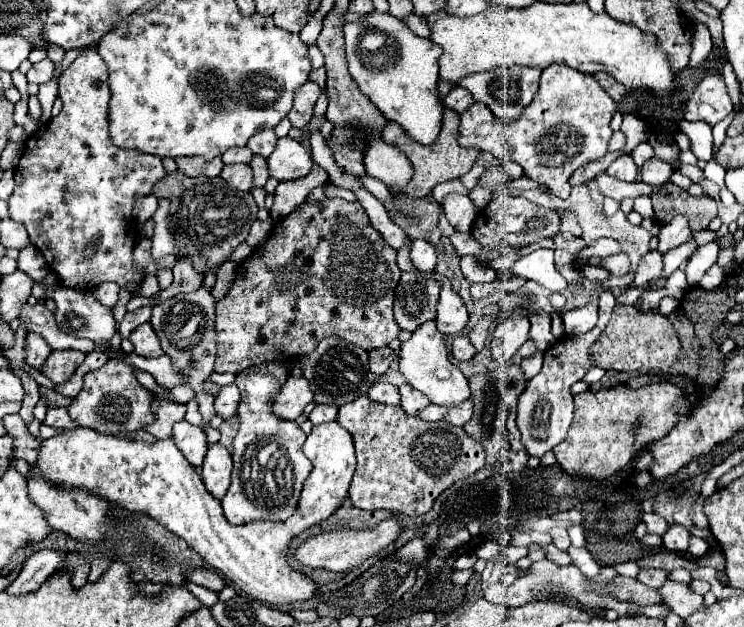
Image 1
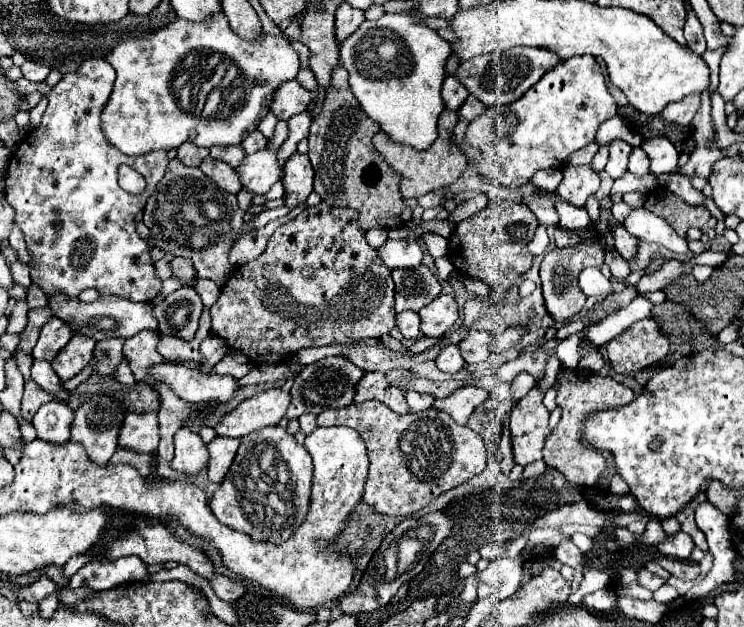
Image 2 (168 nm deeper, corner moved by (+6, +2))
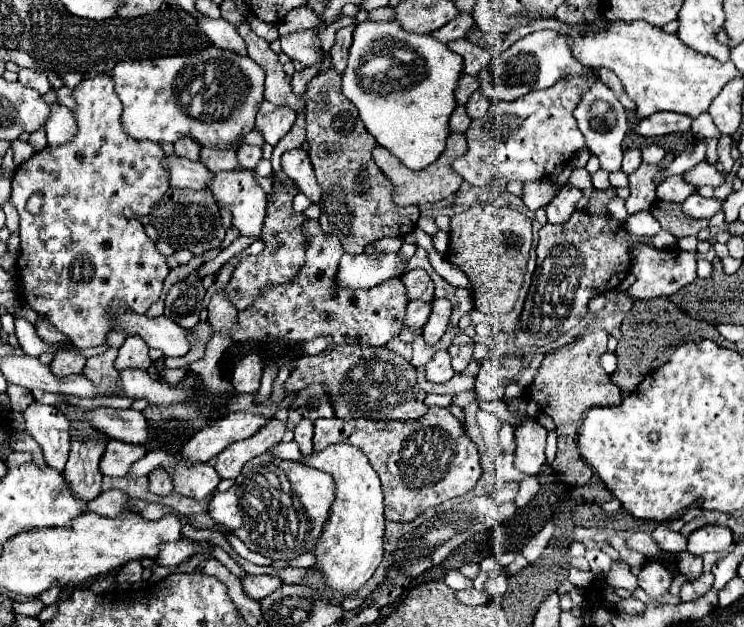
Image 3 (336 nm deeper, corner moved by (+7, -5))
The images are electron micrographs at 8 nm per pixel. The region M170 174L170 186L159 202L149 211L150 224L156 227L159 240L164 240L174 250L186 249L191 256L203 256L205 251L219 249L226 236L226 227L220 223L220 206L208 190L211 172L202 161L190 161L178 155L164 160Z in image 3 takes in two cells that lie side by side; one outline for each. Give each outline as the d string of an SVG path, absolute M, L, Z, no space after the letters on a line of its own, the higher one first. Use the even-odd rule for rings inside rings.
M174 155L167 156L164 165L167 166L170 186L173 189L202 190L210 186L211 172L200 160L194 162Z
M168 188L159 202L149 211L150 224L156 227L159 240L164 240L174 250L186 249L191 256L203 256L205 251L219 249L226 236L226 227L220 223L220 206L208 189L184 190Z

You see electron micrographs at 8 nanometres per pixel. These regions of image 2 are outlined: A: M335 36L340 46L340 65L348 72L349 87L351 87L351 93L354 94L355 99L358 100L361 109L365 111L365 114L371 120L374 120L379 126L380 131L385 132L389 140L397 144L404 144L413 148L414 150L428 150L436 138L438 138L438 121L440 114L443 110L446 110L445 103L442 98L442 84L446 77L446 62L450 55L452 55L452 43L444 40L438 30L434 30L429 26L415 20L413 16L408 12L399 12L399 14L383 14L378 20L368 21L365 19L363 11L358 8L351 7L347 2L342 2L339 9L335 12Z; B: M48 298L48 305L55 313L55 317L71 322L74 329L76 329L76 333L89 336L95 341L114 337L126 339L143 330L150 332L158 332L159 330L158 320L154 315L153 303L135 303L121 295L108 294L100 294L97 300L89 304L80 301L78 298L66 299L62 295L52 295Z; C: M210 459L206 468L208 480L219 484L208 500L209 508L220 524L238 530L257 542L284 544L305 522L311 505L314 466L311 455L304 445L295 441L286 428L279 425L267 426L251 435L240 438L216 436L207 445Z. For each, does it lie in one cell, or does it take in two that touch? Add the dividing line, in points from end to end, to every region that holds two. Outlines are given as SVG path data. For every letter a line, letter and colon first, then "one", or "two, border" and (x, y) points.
A: two, border (365, 19), (353, 32), (341, 46)
B: one
C: two, border (242, 439), (224, 478), (219, 484)

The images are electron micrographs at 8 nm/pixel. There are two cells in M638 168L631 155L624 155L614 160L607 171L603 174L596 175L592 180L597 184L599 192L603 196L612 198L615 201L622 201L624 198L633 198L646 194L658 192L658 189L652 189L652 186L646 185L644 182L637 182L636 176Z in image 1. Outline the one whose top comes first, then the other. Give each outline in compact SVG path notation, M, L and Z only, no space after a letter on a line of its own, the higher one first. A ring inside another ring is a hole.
M624 155L614 160L613 163L607 167L606 174L613 176L616 180L634 182L636 181L638 168L636 168L635 161L631 155Z
M606 172L596 175L596 178L592 181L597 184L597 188L599 188L599 192L603 196L618 202L624 198L635 199L640 194L646 194L651 197L652 194L658 192L658 189L652 189L652 186L646 185L642 181L623 182L622 180L616 180L613 176L609 176Z

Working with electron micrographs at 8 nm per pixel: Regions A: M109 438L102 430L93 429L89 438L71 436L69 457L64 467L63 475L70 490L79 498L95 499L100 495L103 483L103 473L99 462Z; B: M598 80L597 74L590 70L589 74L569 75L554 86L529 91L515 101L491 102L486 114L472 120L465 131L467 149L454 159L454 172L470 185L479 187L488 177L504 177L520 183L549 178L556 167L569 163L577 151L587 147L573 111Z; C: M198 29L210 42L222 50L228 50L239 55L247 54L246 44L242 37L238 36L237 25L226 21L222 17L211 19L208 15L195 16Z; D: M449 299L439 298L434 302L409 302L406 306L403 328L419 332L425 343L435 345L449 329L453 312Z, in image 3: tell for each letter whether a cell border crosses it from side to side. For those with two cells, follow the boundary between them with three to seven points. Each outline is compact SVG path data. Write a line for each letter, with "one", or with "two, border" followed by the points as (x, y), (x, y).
A: one
B: one
C: one
D: two, border (431, 303), (430, 312), (420, 332)

